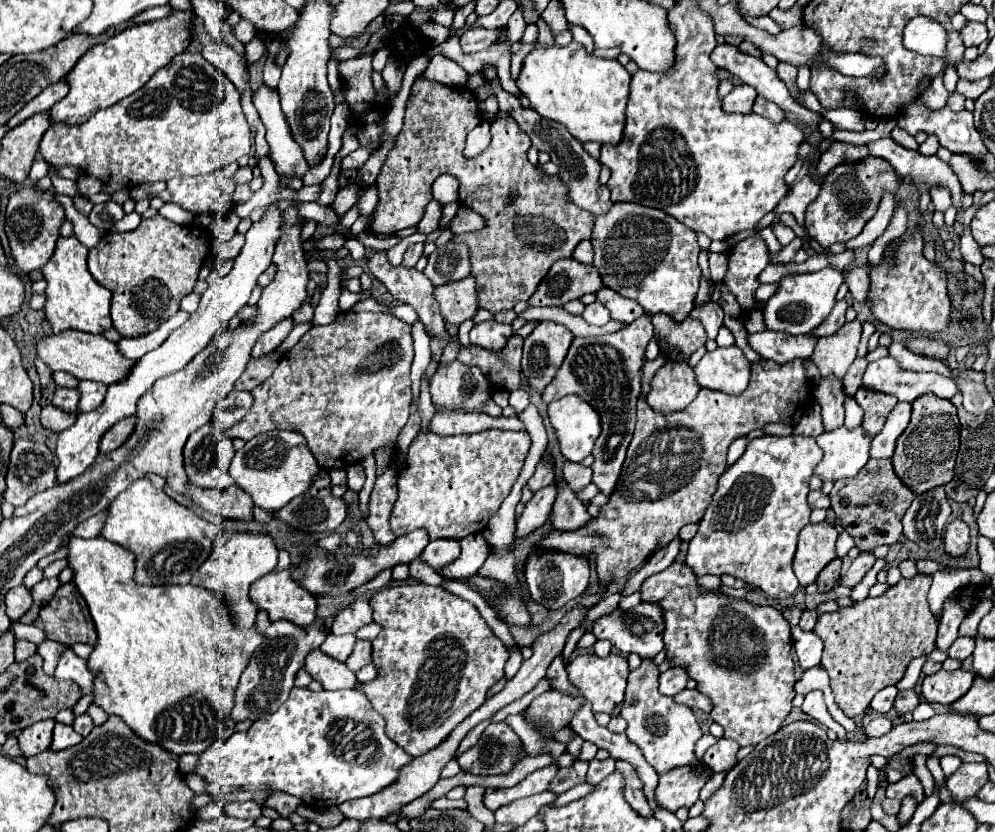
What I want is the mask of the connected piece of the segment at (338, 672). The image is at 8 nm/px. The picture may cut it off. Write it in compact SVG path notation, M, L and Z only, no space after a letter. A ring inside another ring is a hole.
M319 649L309 653L305 669L315 681L321 681L325 689L355 689L357 685L355 673L345 663L327 657Z

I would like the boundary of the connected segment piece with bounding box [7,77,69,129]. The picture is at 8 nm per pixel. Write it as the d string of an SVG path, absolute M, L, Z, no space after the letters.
M63 77L61 81L57 81L57 83L49 85L49 87L45 87L45 89L43 89L35 99L33 99L33 101L29 101L29 103L19 111L19 113L15 113L15 115L9 119L7 127L11 129L11 127L15 127L15 125L23 123L25 119L29 119L31 115L51 109L51 107L53 107L59 99L63 99L67 93L69 93L69 85L67 85L67 81L65 81L65 77Z

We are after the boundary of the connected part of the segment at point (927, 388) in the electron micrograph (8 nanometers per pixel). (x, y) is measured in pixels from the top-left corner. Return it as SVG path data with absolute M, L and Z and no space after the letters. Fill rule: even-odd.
M891 355L869 363L863 375L863 387L895 395L899 401L915 401L921 395L933 393L941 399L951 399L957 393L953 379L939 373L917 373L903 369Z

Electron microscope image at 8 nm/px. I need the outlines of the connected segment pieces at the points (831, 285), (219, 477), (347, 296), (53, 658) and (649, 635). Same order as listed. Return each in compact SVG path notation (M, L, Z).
M825 267L815 273L801 273L801 275L789 275L779 281L777 291L769 297L763 309L763 321L769 331L789 333L789 335L807 335L817 325L821 325L827 315L831 313L837 295L839 285L843 283L843 273L831 267Z
M205 425L195 431L185 443L185 471L189 481L201 489L217 489L223 491L233 485L229 477L229 463L235 455L231 441L213 429L213 425Z
M342 289L339 297L339 308L341 312L347 312L360 299L369 297L372 297L371 291L362 289L360 293L356 294Z
M46 640L38 646L37 652L43 659L43 670L53 676L61 653L68 647L56 641Z
M639 603L629 611L615 609L611 615L595 621L593 633L597 639L611 641L621 653L637 653L641 659L653 659L657 653L663 651L663 613L655 603Z

